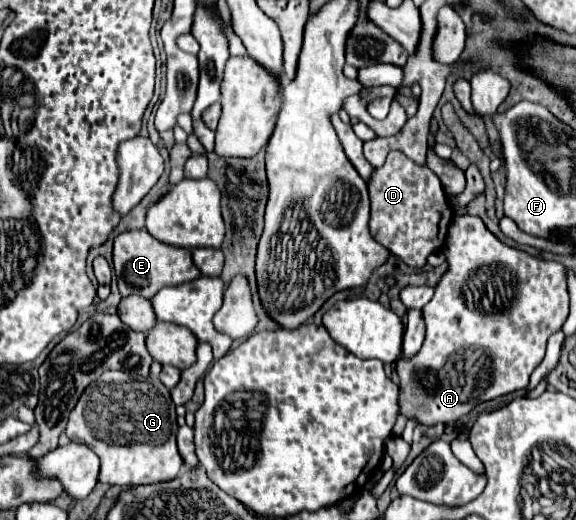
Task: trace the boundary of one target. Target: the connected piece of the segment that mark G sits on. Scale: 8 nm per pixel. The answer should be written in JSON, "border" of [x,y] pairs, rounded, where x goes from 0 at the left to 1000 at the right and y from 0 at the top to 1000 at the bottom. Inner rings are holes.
{"border":[[[182,713],[148,748],[120,798],[116,840],[158,860],[175,883],[172,929],[255,933],[297,925],[314,910],[318,883],[304,856],[307,798],[293,748],[269,725],[238,725],[220,713]],[[241,848],[241,852],[203,852]]]}

